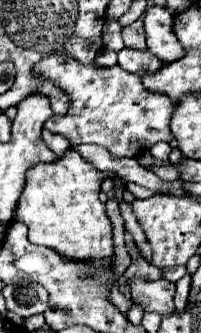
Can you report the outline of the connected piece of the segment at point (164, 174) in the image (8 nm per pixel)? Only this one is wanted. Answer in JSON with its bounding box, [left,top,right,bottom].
[150,164,180,181]

